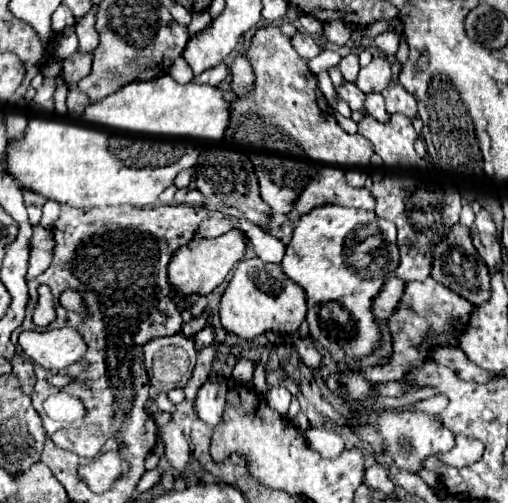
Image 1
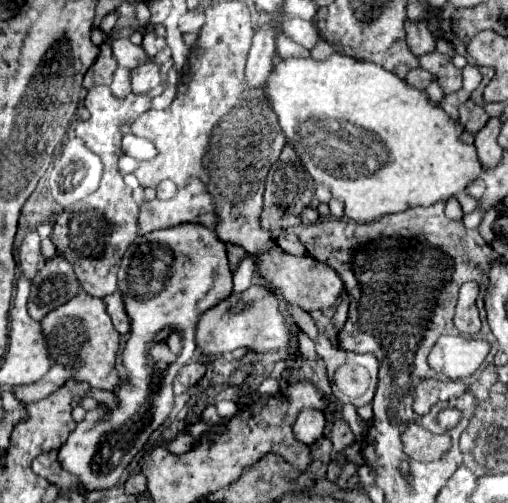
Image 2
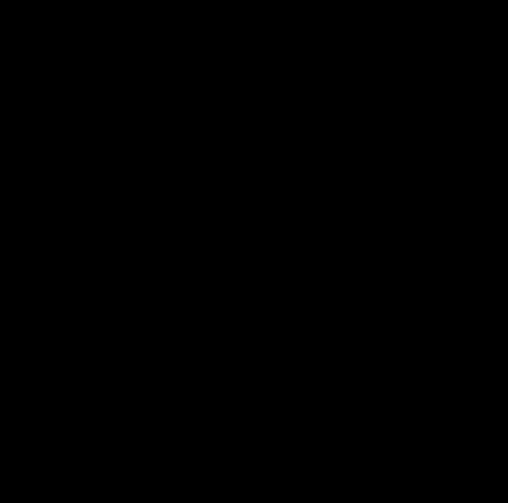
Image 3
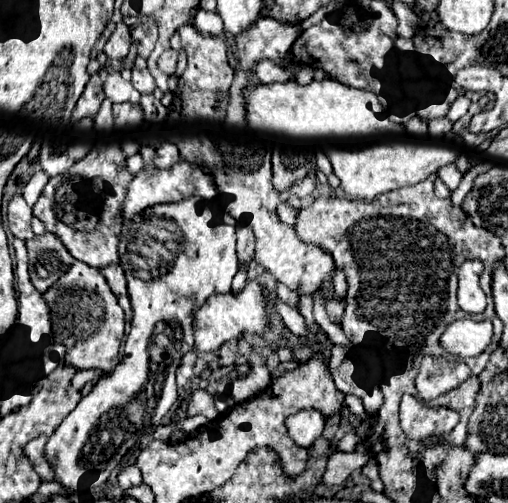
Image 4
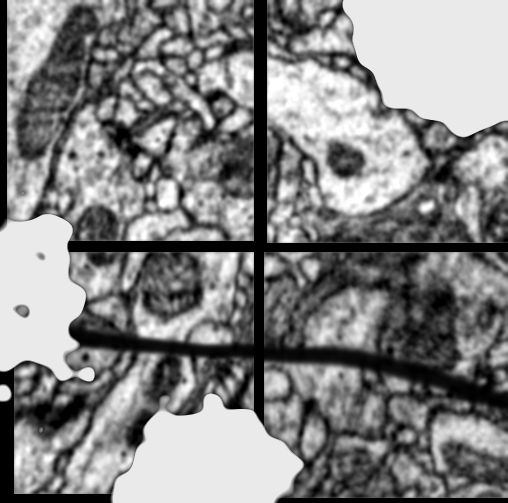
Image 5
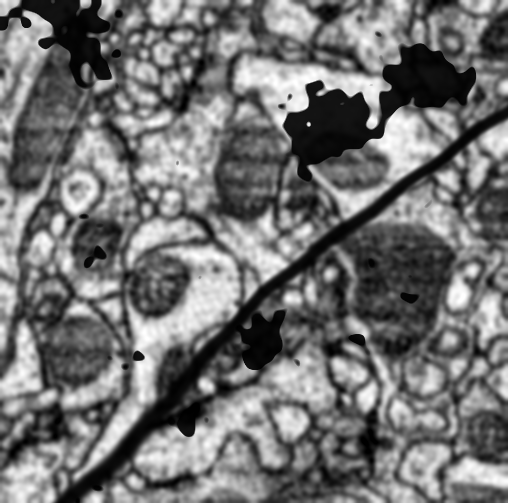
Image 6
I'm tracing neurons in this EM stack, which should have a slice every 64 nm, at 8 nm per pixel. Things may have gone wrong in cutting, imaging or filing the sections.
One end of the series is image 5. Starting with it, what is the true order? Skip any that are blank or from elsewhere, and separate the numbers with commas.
5, 6, 4, 2, 1

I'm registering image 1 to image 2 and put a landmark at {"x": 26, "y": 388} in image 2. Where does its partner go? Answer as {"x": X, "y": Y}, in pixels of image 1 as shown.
{"x": 493, "y": 374}

